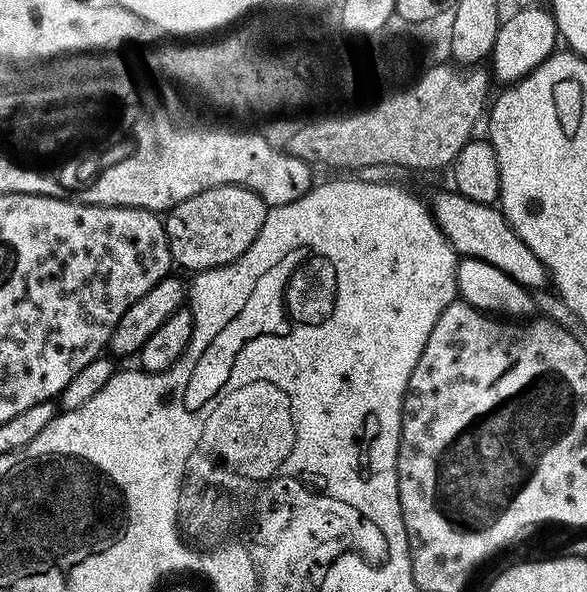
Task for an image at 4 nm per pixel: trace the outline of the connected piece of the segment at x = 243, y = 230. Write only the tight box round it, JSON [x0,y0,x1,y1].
[163,186,268,272]

